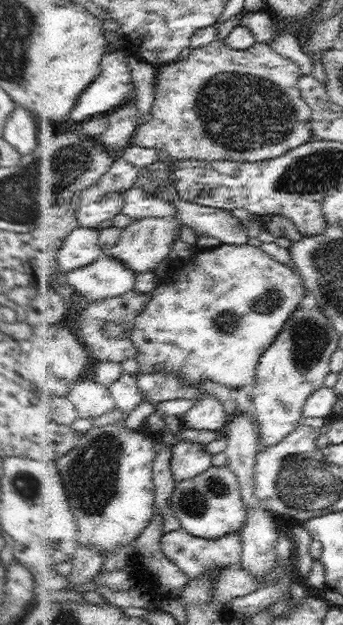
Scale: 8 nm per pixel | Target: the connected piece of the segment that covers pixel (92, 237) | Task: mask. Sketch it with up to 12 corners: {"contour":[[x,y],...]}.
{"contour":[[75,229],[59,254],[61,276],[100,260],[101,230]]}

